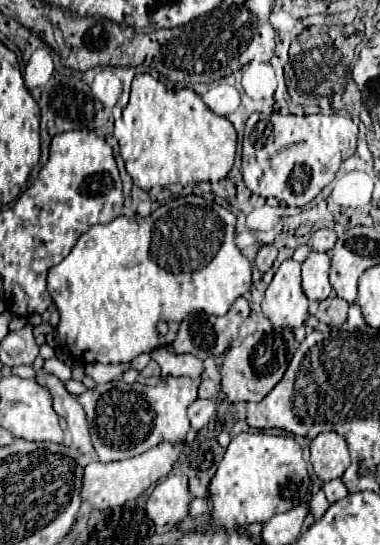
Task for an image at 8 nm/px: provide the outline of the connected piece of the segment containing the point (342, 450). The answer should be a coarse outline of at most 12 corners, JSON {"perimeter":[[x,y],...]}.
{"perimeter":[[318,434],[310,462],[322,482],[340,478],[350,466],[346,440]]}

